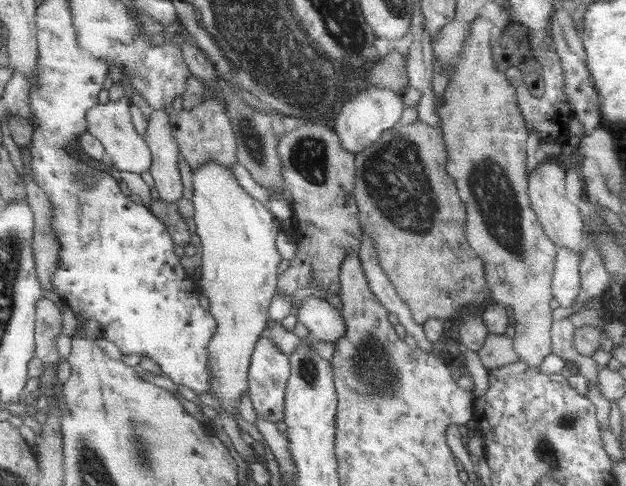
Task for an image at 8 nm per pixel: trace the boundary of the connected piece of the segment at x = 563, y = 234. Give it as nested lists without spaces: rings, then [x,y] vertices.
[[[540,153],[535,169],[527,177],[526,193],[530,208],[534,210],[536,220],[544,235],[557,247],[567,247],[581,255],[581,241],[584,236],[582,221],[576,205],[565,196],[564,169],[550,159],[548,153]]]

